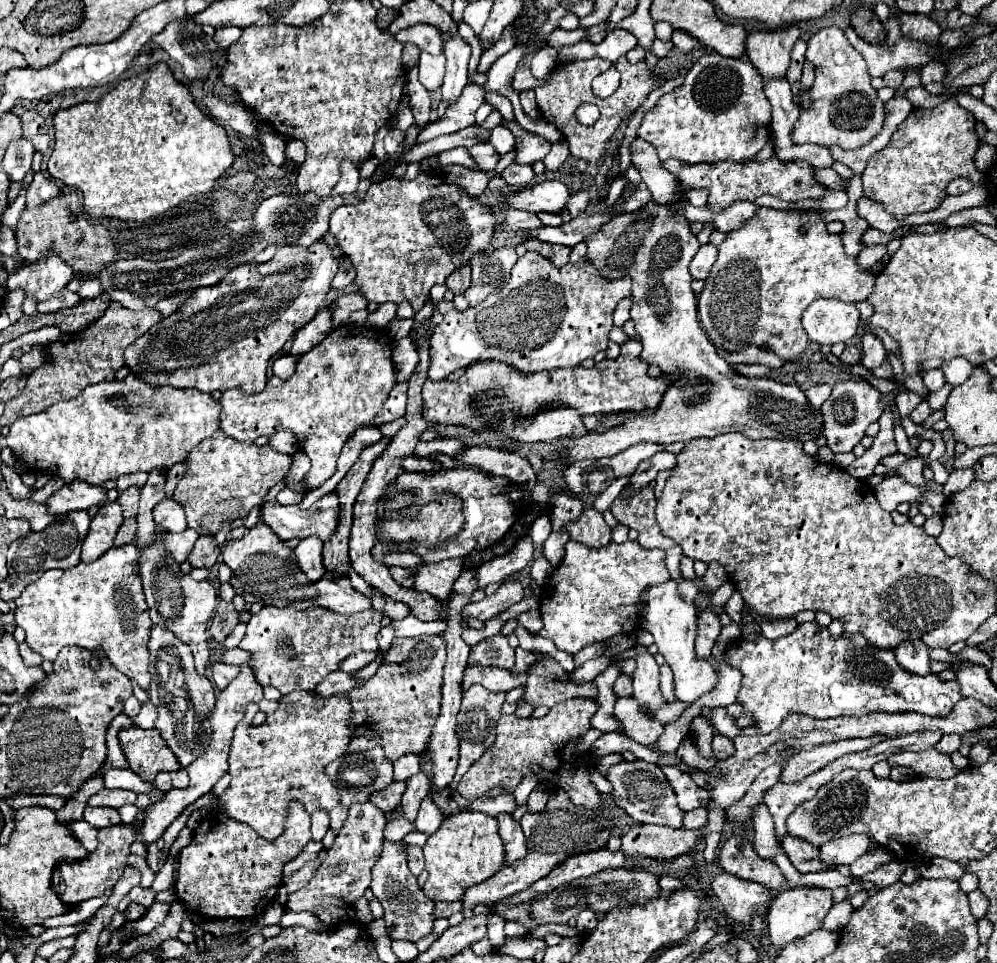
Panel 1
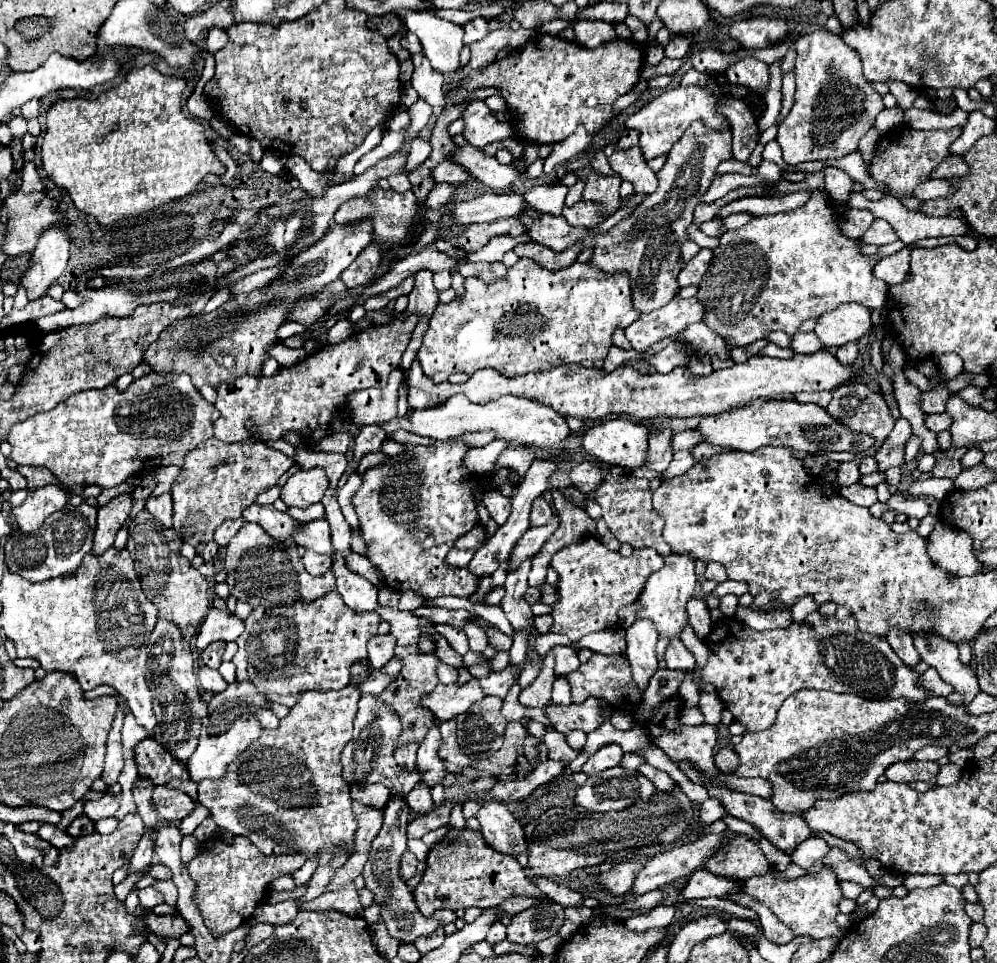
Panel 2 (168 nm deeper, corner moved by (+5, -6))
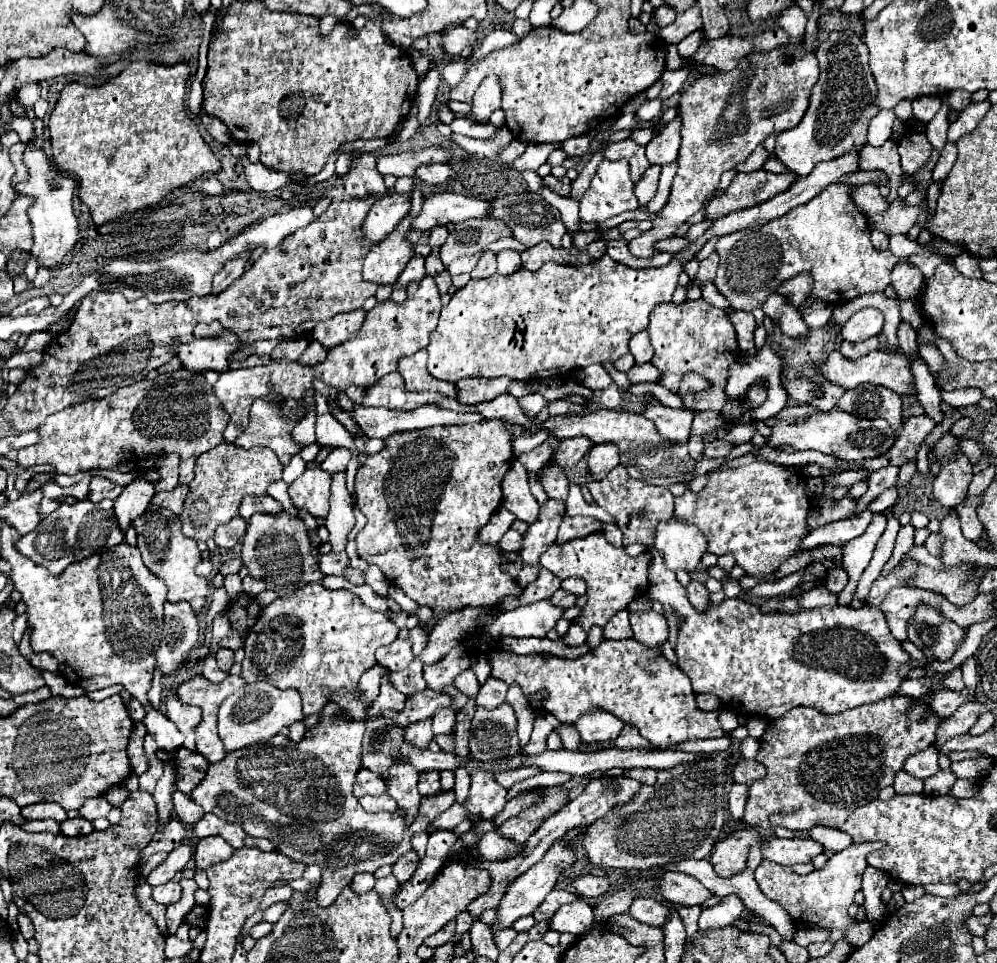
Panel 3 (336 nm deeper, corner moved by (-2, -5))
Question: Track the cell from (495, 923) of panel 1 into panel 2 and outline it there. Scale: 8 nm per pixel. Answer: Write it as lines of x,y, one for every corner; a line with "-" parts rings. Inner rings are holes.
502,923
492,925
486,941
488,941
490,945
496,945
496,943
500,943
500,941
504,941
504,939
506,939
506,925
502,925

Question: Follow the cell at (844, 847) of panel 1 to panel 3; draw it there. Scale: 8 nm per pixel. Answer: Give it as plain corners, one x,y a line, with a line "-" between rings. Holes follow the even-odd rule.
771,838
769,844
761,848
763,858
769,858
777,864
797,864
797,862
811,862
815,856
823,854
823,844
815,840
803,840
803,838

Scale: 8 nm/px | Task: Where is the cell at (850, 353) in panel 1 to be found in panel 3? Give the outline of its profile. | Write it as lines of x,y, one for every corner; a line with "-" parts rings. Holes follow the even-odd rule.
875,336
869,338
869,340
857,342
857,344
853,344
853,342
841,342
839,352
845,354
845,358
861,358
861,356
865,356
865,354
877,350
877,344
879,344
879,342
877,342

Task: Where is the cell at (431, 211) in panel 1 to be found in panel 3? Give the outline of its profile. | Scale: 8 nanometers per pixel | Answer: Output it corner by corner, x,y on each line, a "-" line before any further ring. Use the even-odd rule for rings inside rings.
355,152
355,160
351,164
351,170
345,180
345,194
349,198
383,198
387,194
393,194
393,190
387,190
383,184
383,176
375,168
375,156
369,152

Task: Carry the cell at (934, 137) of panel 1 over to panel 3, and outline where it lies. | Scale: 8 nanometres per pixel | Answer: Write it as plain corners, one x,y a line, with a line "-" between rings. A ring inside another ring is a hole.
909,132
903,134
903,138
899,140
901,170
909,176
915,176
923,166
927,166
931,154
933,154
933,146
929,144
923,132

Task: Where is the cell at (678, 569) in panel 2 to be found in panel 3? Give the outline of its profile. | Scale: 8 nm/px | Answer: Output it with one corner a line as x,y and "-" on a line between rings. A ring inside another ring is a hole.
677,518
657,526
655,548
665,560
665,566
673,572
693,572
707,552
707,542
701,530
693,524
681,524

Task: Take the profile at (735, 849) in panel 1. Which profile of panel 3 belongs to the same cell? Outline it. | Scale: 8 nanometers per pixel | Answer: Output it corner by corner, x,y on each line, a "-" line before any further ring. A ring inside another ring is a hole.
737,830
729,838
715,844
709,862
719,876
735,876
747,868
747,854
753,844
761,842
763,836
757,830

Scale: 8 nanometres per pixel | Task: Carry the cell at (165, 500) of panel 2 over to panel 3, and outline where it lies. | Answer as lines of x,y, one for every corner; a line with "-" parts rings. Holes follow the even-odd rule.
179,484
179,486
175,486
175,488
169,490
169,492
157,492
157,494
153,496
153,504
163,506
163,508
169,508
169,510
173,510
175,514
181,514
185,494
187,494
187,486

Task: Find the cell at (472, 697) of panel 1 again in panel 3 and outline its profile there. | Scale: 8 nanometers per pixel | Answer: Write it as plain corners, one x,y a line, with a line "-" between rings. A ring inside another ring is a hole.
509,702
489,710
487,716
473,720
473,736
469,740
469,754
477,760
489,762
519,752
517,718

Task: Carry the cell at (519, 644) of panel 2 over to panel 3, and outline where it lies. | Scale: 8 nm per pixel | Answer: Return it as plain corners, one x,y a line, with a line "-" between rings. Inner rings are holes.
541,600
529,606
519,606
495,618
486,627
485,634
491,637
513,636
513,638
545,638
545,634
561,618
563,608
553,606
549,600

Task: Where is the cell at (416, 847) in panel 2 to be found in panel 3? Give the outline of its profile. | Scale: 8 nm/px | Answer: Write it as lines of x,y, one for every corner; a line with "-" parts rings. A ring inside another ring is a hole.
427,832
413,834
413,838
411,838
411,846
413,846
413,850
419,854
419,858
423,858
423,854
425,854
427,840
429,840
429,834
427,834

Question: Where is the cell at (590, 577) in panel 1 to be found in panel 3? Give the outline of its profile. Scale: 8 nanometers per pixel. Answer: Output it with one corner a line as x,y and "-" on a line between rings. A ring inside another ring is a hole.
601,532
575,538
573,542
565,542
565,546
553,544
549,546
549,550
541,554
541,566
551,570
557,578
565,580
569,576
577,576
585,580
587,604
581,608
581,614
573,620
573,624
579,624
583,630
589,630
591,626
603,628
619,610
625,610
631,600
645,594
649,586
649,564
651,552
643,552
637,558
631,558
625,554
623,548
615,548
613,544
609,544

